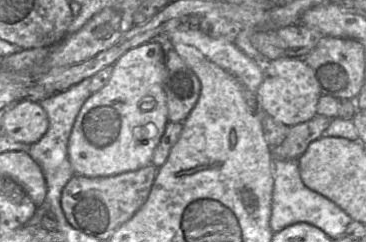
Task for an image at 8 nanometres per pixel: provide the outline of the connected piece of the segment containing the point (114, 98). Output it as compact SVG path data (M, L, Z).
M151 40L128 50L113 64L107 84L84 102L68 141L68 157L75 174L89 178L114 176L139 170L151 163L169 121L163 89L167 49L165 42Z

